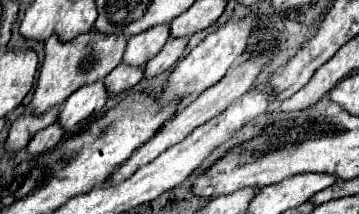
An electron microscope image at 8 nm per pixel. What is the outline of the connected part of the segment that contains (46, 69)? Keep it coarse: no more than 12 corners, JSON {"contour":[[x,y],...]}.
{"contour":[[85,32],[45,40],[31,114],[103,80],[127,38]]}

